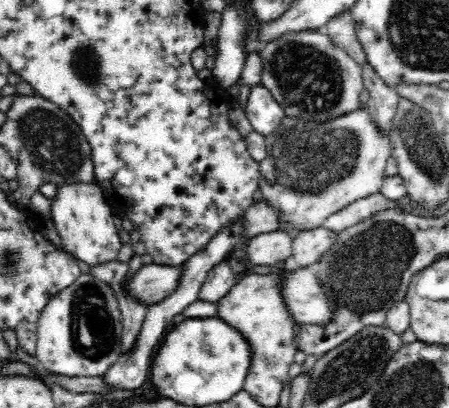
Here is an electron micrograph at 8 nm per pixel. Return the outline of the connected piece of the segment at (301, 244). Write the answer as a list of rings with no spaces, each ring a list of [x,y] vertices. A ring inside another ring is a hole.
[[[324,227],[295,234],[292,239],[291,264],[298,268],[316,264],[318,259],[332,247],[336,234]]]

